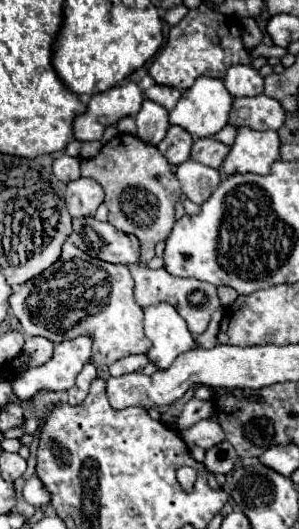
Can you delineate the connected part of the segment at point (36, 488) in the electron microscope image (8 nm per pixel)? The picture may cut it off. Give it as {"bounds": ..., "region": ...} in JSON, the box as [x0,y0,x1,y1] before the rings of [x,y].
{"bounds":[23,475,51,507],"region":[[[33,475],[31,479],[25,481],[23,497],[25,497],[27,503],[31,503],[31,505],[35,505],[35,507],[41,507],[41,505],[49,505],[49,503],[51,503],[51,495],[49,495],[49,491],[41,485],[41,481],[37,479],[37,475]]]}

